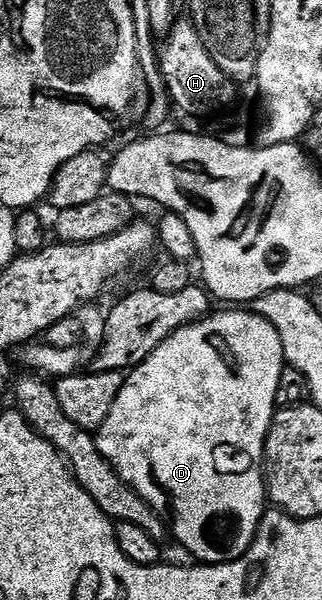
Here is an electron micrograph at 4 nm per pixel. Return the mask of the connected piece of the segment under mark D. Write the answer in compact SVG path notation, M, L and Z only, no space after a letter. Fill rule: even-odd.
M228 310L232 312L216 312L196 320L185 328L179 328L166 342L159 344L141 364L135 365L127 373L122 390L118 398L114 398L114 406L110 414L106 414L106 422L95 433L96 448L112 465L117 476L136 492L148 504L157 517L165 516L172 523L172 536L191 552L193 561L200 564L229 564L231 560L242 558L252 547L256 538L256 530L260 526L266 511L266 489L264 487L264 473L262 471L262 457L264 454L264 442L268 437L268 427L272 424L272 417L278 411L276 395L280 392L280 379L284 376L286 361L282 344L278 338L278 332L274 330L268 320L257 316L251 310ZM219 520L229 520L228 529L216 536L214 546L206 542L206 528L210 524L216 524Z

